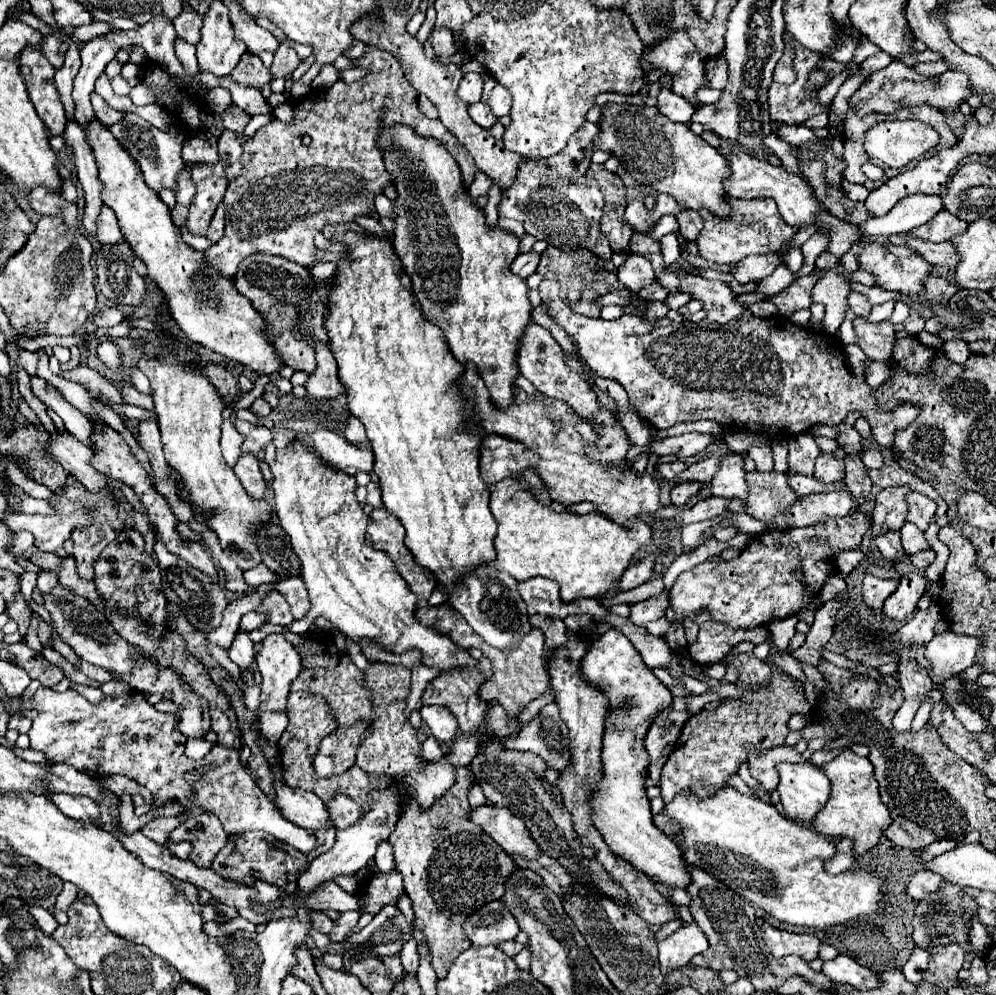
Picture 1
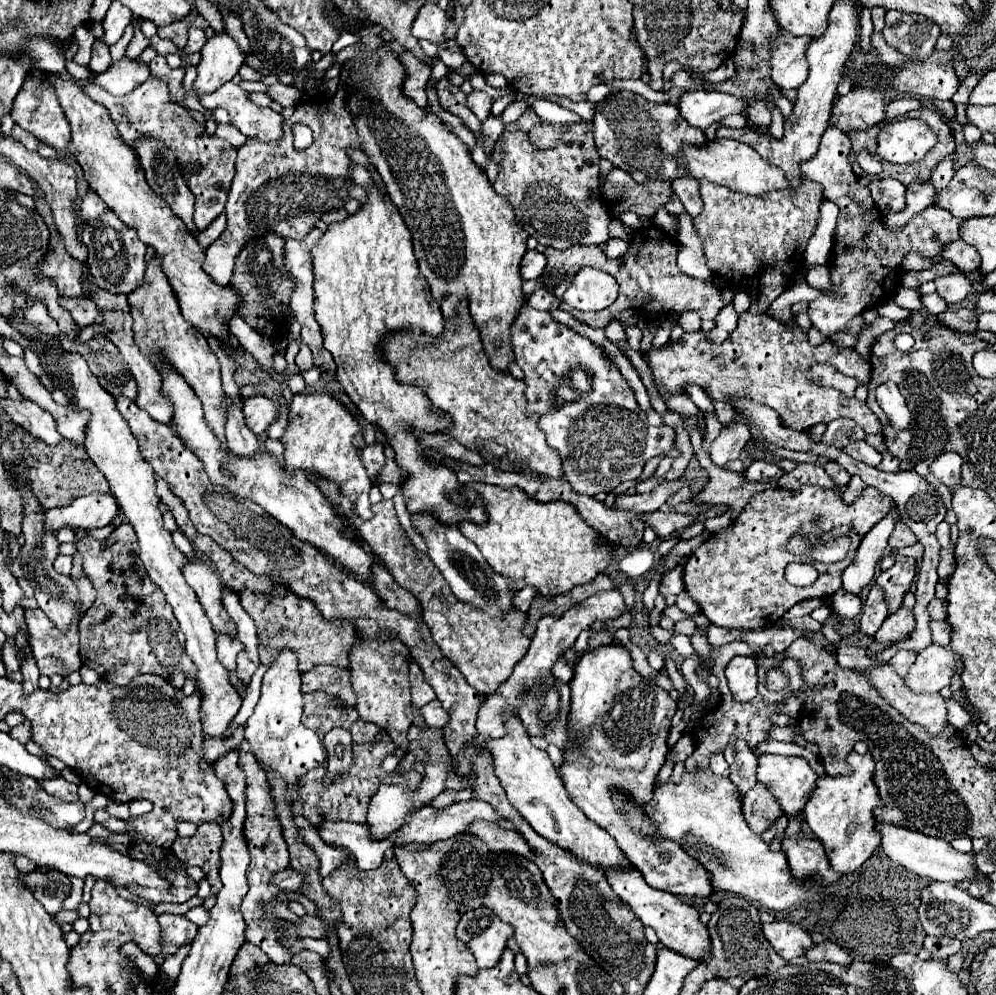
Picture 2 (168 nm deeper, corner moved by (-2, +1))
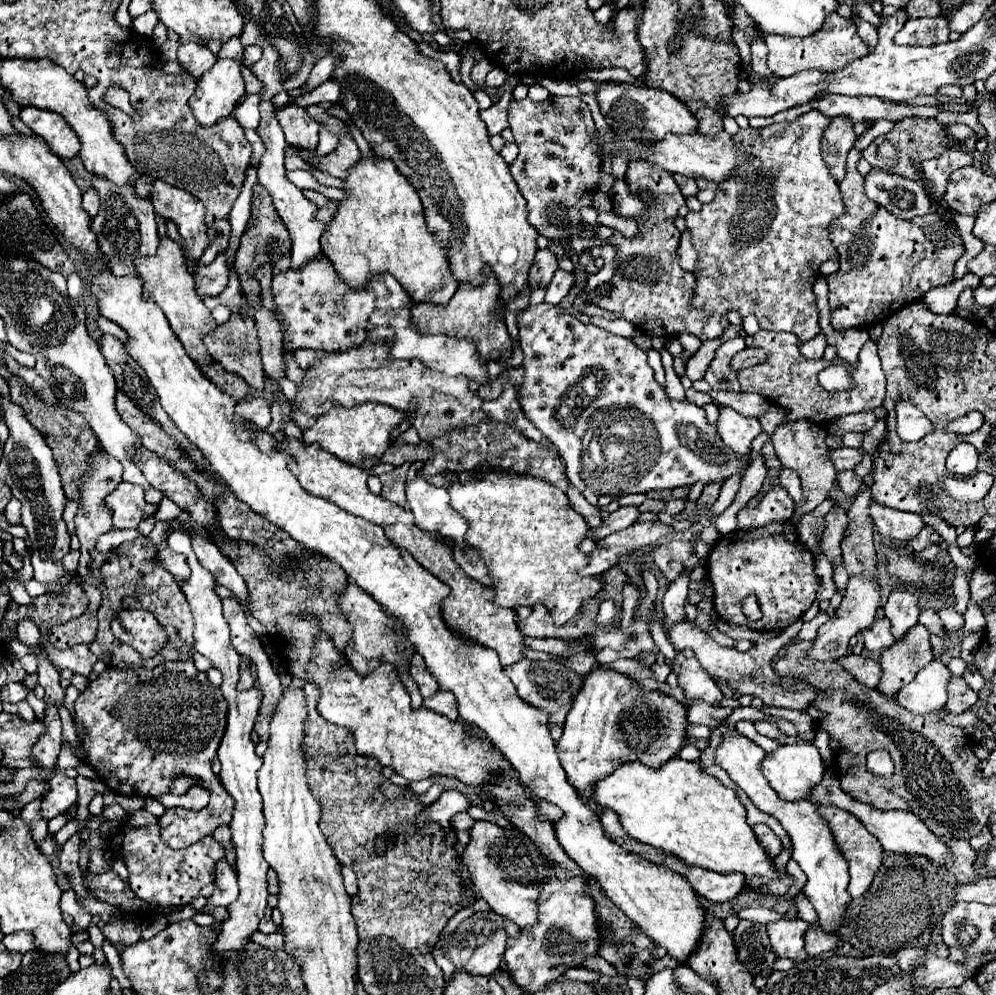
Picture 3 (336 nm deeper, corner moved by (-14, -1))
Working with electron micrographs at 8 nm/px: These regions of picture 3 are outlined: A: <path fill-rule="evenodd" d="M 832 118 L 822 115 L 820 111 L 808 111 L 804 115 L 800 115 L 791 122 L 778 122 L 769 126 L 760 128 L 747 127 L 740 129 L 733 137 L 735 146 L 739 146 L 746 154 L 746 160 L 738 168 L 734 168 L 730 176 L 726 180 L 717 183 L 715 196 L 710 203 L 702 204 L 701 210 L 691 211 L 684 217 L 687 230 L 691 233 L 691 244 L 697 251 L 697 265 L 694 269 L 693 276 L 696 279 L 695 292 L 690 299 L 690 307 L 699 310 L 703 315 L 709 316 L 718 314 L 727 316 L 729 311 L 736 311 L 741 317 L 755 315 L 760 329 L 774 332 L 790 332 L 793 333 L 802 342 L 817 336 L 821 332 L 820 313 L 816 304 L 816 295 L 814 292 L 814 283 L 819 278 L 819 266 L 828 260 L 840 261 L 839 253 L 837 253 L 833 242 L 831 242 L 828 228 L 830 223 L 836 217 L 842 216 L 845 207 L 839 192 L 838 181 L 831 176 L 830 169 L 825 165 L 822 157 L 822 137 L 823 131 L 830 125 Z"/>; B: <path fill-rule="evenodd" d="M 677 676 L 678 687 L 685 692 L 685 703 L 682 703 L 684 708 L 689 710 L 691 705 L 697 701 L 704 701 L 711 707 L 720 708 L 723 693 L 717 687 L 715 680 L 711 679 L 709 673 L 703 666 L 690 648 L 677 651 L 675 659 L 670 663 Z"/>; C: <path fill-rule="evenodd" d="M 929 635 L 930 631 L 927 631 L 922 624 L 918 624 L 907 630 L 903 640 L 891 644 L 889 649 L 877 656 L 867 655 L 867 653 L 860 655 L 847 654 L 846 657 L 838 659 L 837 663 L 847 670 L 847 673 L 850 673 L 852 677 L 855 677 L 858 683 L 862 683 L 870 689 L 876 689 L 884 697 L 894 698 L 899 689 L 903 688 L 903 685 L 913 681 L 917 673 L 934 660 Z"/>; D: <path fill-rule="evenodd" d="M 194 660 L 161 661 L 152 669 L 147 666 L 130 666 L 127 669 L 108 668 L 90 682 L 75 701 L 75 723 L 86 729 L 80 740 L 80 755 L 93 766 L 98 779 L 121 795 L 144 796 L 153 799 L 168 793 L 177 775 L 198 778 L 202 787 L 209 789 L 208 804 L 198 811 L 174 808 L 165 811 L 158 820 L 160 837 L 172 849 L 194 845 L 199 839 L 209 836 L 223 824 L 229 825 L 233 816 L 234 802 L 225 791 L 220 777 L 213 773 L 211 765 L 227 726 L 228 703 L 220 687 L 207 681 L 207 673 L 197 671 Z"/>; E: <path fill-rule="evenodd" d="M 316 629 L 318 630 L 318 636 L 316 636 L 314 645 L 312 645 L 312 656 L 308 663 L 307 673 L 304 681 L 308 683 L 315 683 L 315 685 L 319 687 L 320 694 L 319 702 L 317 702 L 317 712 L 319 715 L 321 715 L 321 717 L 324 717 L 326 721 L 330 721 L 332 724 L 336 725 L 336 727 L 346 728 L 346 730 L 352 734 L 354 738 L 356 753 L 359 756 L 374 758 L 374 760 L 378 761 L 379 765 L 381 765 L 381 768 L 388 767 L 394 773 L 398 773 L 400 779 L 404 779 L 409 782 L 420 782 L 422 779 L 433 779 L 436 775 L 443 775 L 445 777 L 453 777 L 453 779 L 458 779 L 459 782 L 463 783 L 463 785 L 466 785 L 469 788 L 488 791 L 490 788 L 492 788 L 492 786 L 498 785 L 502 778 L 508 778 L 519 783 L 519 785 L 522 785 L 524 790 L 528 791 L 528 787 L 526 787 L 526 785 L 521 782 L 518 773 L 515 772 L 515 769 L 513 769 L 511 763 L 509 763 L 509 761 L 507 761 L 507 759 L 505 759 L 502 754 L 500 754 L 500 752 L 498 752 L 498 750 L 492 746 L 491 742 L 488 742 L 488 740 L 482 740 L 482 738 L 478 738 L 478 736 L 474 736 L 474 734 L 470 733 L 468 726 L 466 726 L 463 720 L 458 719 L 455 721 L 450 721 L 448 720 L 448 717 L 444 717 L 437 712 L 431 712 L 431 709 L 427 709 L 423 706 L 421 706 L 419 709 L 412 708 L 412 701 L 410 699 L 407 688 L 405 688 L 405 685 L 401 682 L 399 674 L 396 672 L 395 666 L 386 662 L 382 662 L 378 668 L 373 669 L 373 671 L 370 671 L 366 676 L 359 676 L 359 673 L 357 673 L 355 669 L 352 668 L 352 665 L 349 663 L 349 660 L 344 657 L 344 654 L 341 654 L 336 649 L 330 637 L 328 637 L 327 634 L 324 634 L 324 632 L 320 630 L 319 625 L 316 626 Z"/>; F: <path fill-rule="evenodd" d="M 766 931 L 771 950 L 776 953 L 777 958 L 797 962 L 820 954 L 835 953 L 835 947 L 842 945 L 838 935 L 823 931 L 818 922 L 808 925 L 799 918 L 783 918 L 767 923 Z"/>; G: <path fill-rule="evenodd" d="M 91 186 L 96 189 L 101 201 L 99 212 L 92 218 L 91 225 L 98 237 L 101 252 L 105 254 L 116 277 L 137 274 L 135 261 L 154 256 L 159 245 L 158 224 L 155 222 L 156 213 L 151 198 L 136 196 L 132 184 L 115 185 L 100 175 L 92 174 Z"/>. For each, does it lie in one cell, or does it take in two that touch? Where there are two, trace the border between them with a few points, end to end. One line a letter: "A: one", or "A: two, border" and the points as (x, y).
A: one
B: one
C: two, border (877, 656), (881, 673), (876, 688)
D: one
E: one
F: two, border (808, 925), (803, 940), (804, 949), (809, 956)
G: one

